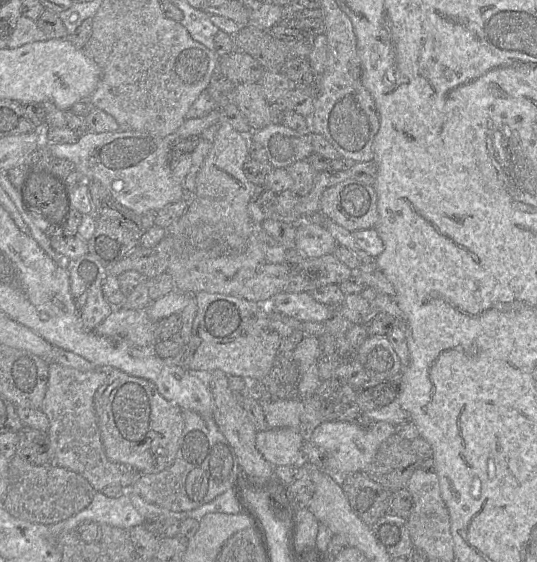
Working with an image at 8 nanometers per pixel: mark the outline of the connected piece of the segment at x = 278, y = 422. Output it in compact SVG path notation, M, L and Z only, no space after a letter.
M301 398L262 401L261 403L268 428L299 428L303 412Z

